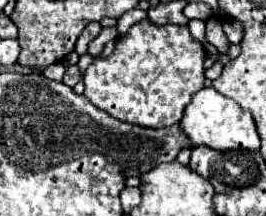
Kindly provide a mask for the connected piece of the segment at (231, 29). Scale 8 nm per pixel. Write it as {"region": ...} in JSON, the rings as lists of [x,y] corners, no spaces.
{"region":[[[226,20],[224,22],[224,32],[226,32],[230,44],[240,44],[242,36],[244,36],[244,26],[238,20]]]}

